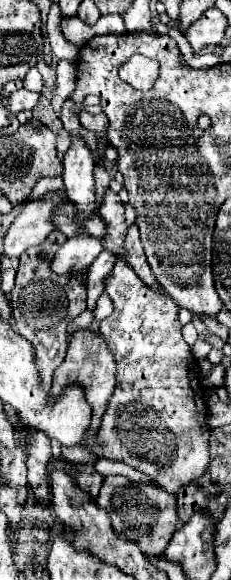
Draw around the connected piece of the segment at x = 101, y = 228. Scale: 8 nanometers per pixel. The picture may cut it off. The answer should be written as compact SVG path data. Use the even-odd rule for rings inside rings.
M96 215L96 217L90 217L90 219L88 219L86 229L90 231L90 235L94 235L94 237L102 239L102 235L104 235L104 231L106 231L106 225L104 225L104 223L102 223L102 219Z

